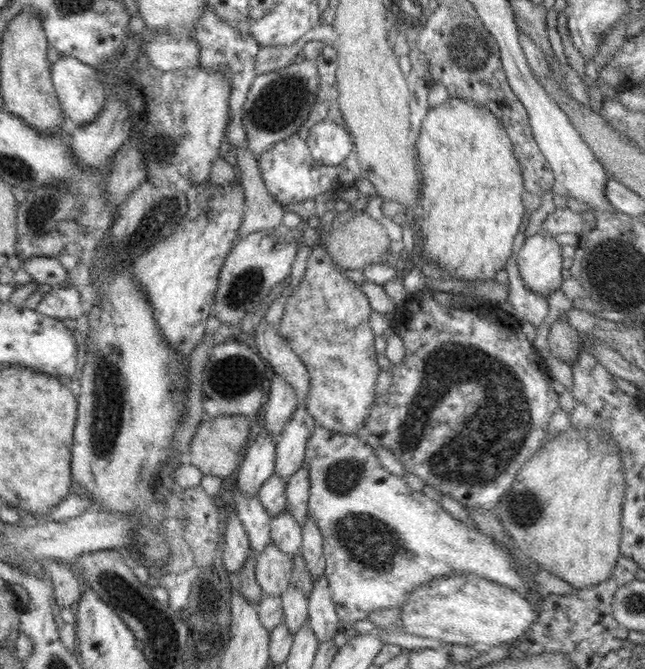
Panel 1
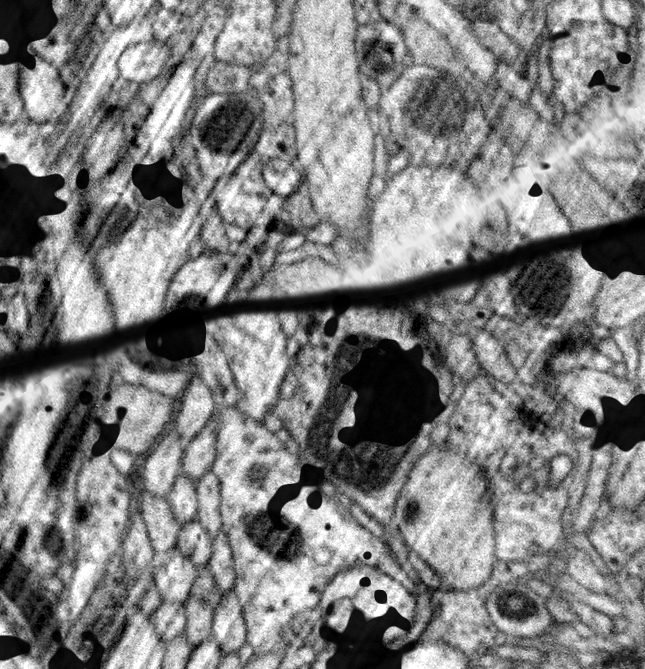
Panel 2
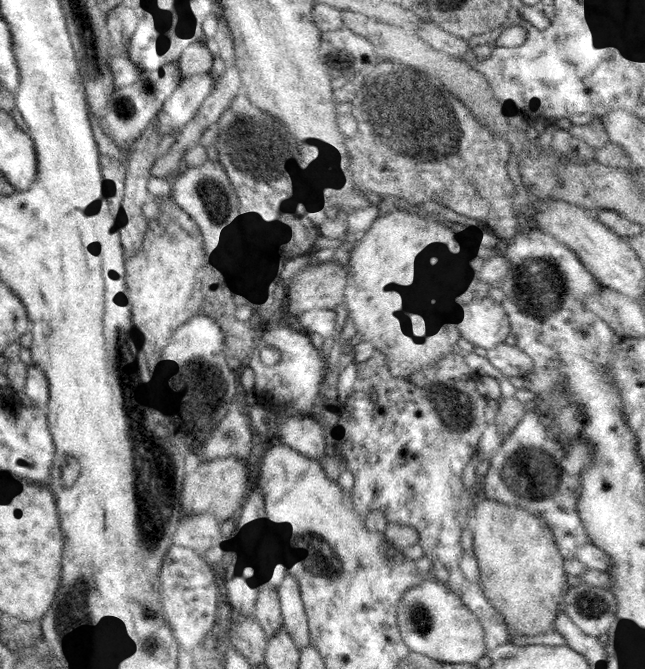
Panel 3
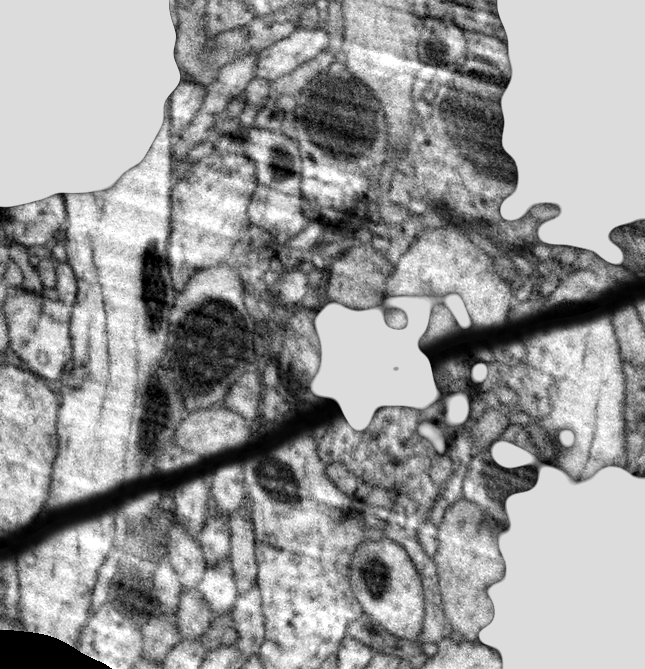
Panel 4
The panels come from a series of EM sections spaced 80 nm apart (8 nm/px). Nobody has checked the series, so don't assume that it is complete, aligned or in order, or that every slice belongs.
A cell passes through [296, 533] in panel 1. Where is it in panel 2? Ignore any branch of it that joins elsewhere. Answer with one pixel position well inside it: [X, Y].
[193, 541]

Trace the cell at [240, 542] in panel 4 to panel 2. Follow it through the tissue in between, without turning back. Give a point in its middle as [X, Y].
[207, 499]

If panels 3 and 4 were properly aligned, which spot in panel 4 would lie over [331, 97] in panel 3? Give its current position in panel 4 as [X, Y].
[419, 86]

